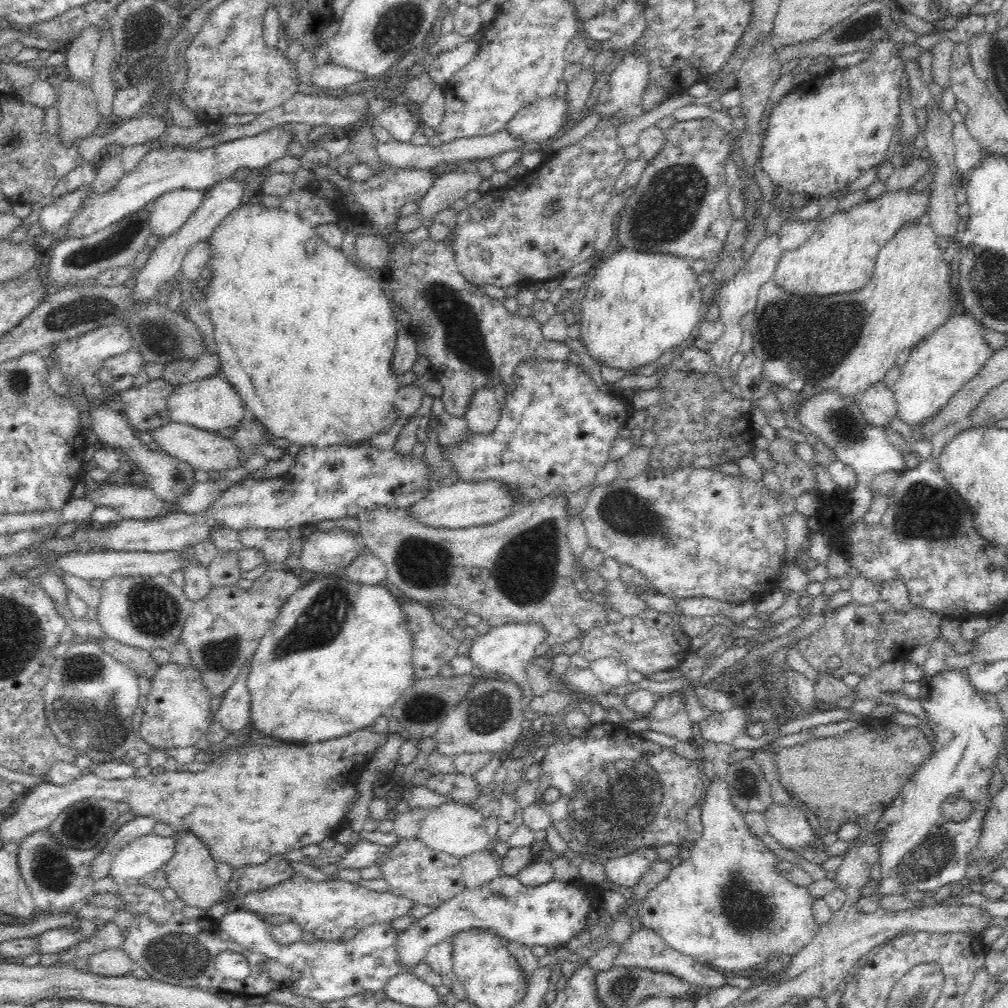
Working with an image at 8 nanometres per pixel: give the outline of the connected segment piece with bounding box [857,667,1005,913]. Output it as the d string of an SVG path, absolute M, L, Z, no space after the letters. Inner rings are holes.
M944 668L934 676L924 675L919 681L918 700L928 713L929 728L934 731L933 751L922 766L904 783L898 796L884 807L883 815L875 823L872 831L877 836L875 846L879 848L881 879L869 896L858 901L858 911L873 913L881 907L881 899L886 896L909 897L915 891L934 892L952 882L965 878L969 867L968 858L977 848L981 838L982 818L990 806L990 793L986 784L990 782L996 763L996 754L1004 747L1004 713L997 701L997 695L976 690L969 682L967 668ZM949 798L962 798L972 804L972 809L964 820L949 820L940 811L943 801Z

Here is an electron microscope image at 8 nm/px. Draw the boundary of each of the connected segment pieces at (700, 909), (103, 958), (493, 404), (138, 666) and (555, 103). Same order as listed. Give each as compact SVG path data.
M718 779L715 782L711 782L699 805L701 806L701 820L703 824L702 838L695 843L687 845L688 857L675 862L668 877L662 880L651 892L648 892L646 899L638 906L638 918L641 926L657 932L665 940L665 943L674 950L688 955L694 960L726 975L756 969L758 964L768 960L772 954L774 954L774 958L786 960L793 957L794 953L800 952L800 949L803 949L818 934L820 928L820 925L814 919L814 912L812 912L812 904L815 899L810 895L809 888L799 887L788 881L786 872L777 869L777 865L784 859L781 859L773 850L768 849L762 840L748 829L747 822L744 820L741 811L732 804L726 780Z
M120 948L108 949L91 956L87 963L90 964L90 973L96 974L97 976L128 976L132 973L134 968L133 960L122 951Z
M492 387L478 388L462 418L472 433L489 434L500 421L499 406Z
M110 638L96 640L96 643L102 646L104 652L107 652L112 658L126 665L128 670L132 671L137 678L146 676L151 682L156 671L159 669L160 665L158 662L146 650L123 646Z
M549 96L521 108L506 122L504 129L522 139L522 144L552 141L562 132L560 126L564 124L566 112L568 105L564 97Z

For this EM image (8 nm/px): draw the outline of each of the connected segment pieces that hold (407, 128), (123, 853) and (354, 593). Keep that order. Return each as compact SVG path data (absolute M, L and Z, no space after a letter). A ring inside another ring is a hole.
M393 103L383 110L374 120L375 124L388 130L394 141L409 142L420 125L413 107L407 103Z
M153 832L125 845L112 862L108 877L119 883L137 883L162 870L172 859L175 841Z
M341 573L315 574L308 582L301 585L284 602L280 612L265 636L260 640L259 647L251 658L249 673L246 679L250 695L251 721L256 730L266 736L272 736L286 743L319 743L330 739L346 736L351 732L370 725L378 716L388 715L391 706L400 695L413 683L413 644L412 633L408 628L408 619L402 610L400 599L394 597L388 588L376 588L368 584L360 584L348 580Z

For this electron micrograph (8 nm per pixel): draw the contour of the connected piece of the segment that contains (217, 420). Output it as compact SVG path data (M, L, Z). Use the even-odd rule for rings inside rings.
M218 375L174 387L167 409L172 422L214 433L238 426L247 414L242 398L236 393L232 384Z

